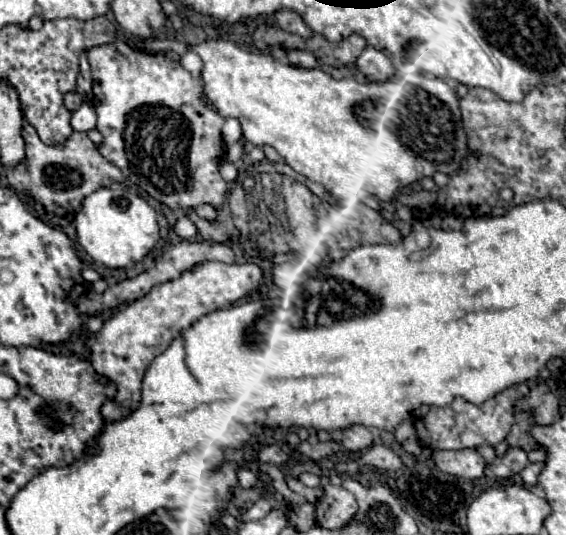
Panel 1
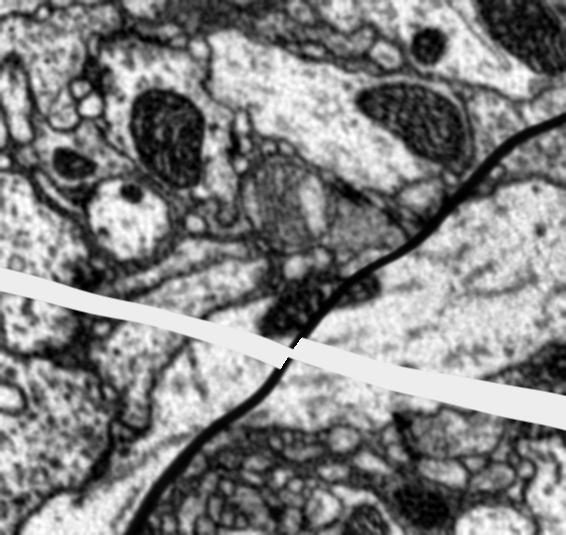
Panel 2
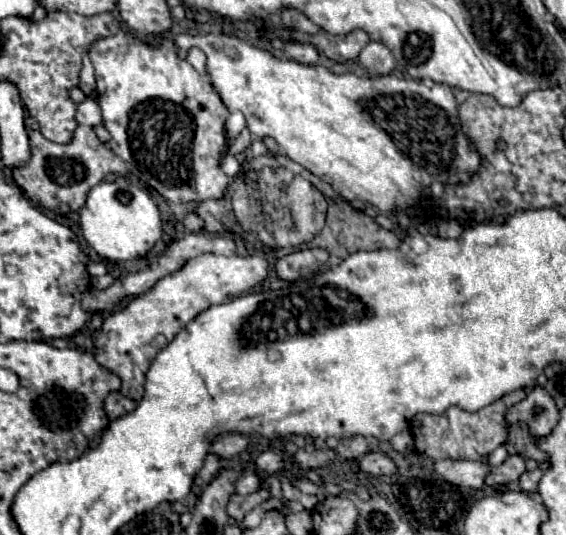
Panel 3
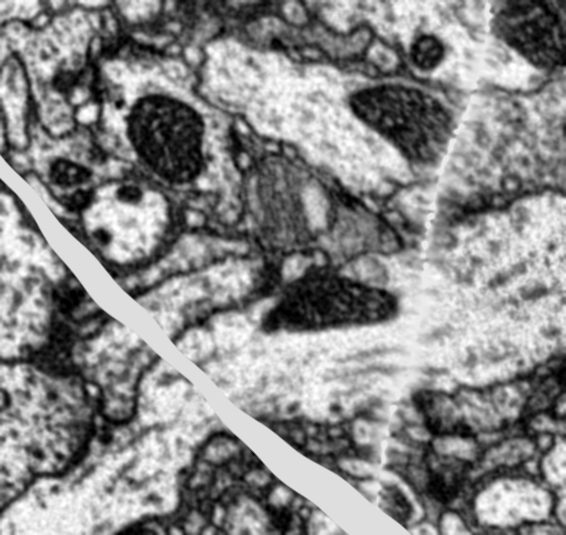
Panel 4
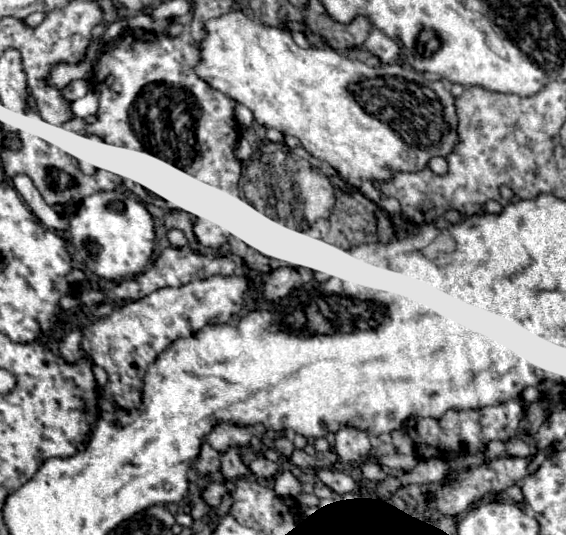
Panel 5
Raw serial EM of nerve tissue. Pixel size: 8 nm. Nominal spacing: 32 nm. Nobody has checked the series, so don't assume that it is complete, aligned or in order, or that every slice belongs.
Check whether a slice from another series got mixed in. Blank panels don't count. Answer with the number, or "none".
none

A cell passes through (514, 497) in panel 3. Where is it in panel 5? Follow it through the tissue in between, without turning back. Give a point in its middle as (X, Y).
(492, 530)

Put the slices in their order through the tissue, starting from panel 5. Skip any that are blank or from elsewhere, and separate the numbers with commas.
5, 4, 2, 1, 3

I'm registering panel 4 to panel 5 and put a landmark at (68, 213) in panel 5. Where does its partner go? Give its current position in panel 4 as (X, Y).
(77, 204)

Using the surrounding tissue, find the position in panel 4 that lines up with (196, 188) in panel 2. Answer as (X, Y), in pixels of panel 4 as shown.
(198, 182)

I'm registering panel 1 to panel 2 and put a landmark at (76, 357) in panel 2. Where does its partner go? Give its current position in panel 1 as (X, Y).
(70, 348)

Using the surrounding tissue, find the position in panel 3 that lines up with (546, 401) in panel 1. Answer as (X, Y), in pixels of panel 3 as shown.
(543, 407)

